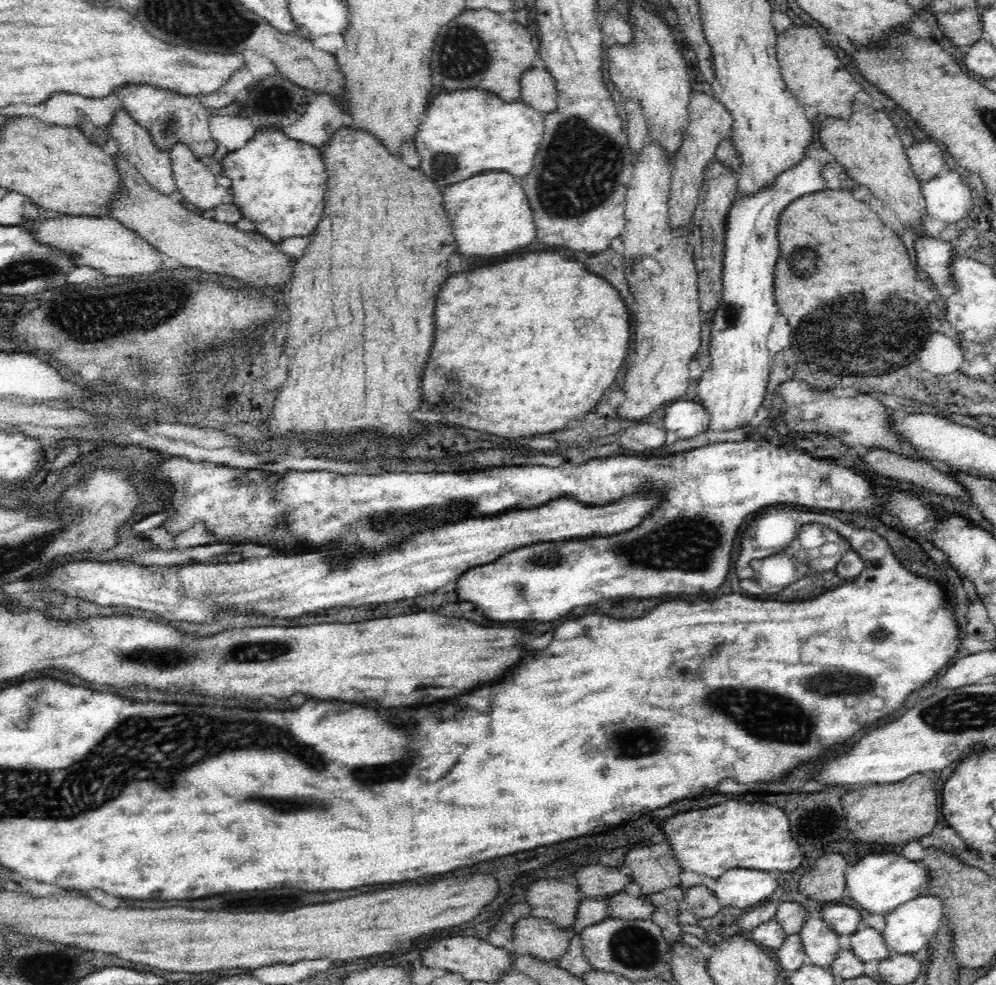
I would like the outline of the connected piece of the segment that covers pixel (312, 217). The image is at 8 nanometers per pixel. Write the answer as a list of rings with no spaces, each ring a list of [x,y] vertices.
[[[280,126],[262,127],[246,142],[246,144],[228,152],[221,160],[222,174],[230,178],[234,202],[231,204],[219,204],[215,210],[215,220],[228,224],[236,224],[239,220],[246,218],[256,222],[258,232],[266,236],[272,242],[278,243],[284,238],[304,236],[312,232],[318,222],[322,220],[324,210],[324,194],[326,194],[326,164],[322,158],[322,152],[310,144],[290,138]]]

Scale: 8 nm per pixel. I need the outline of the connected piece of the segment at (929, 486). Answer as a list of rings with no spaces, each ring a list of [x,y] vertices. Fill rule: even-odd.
[[[884,449],[864,450],[862,455],[865,462],[881,476],[908,480],[923,490],[968,502],[962,486],[930,463],[902,457]]]

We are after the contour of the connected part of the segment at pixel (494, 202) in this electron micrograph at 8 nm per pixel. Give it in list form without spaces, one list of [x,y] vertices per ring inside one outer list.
[[[488,171],[441,189],[452,234],[458,244],[457,254],[464,258],[496,258],[524,248],[534,240],[532,212],[518,182],[519,179],[506,172]]]

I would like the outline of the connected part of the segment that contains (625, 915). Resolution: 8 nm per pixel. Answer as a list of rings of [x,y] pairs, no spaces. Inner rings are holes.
[[[622,892],[616,894],[614,898],[610,898],[610,912],[611,918],[618,918],[621,920],[652,920],[656,914],[656,904],[652,903],[648,898],[636,898]]]

